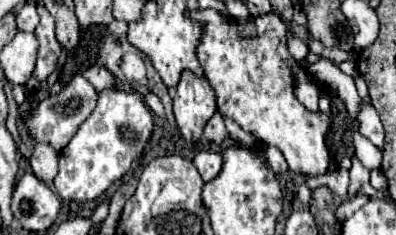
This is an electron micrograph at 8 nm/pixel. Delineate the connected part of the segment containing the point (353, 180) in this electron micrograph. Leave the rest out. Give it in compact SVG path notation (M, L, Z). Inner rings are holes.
M354 156L352 158L352 168L350 168L350 188L348 188L348 196L346 198L352 198L358 190L368 192L368 196L376 194L376 190L370 186L370 170L364 168L360 164L360 160Z

